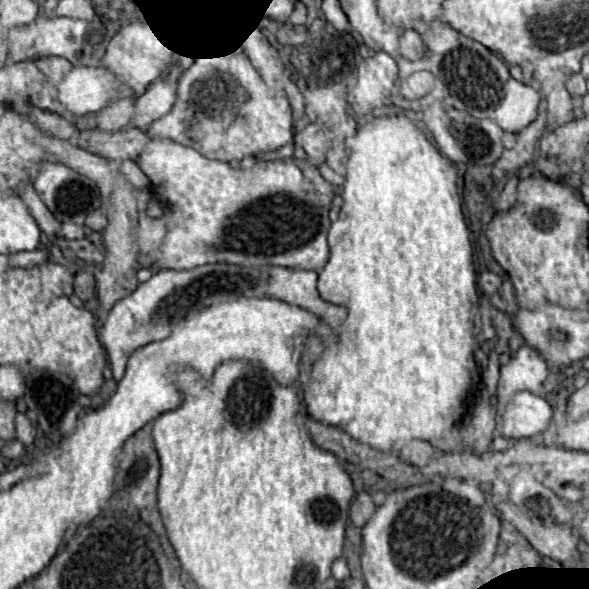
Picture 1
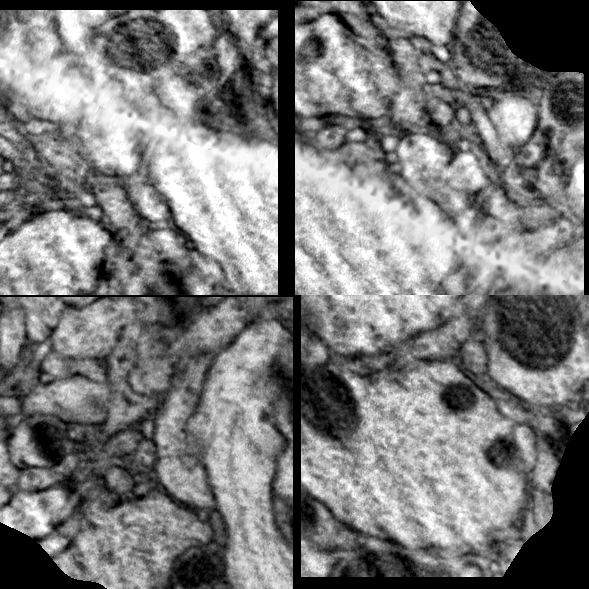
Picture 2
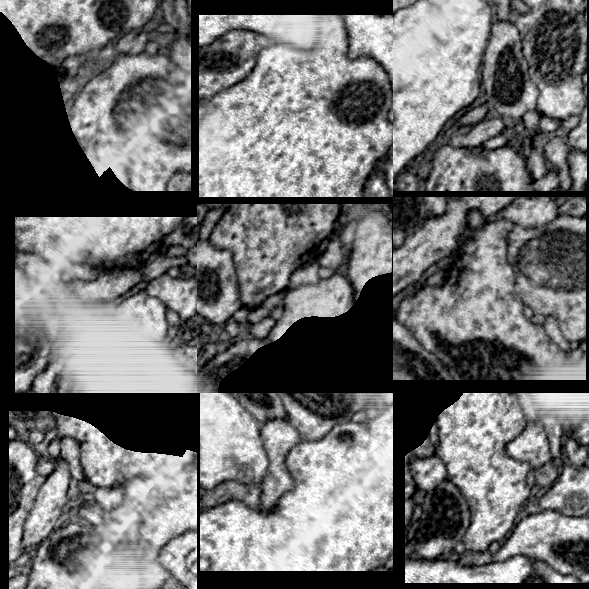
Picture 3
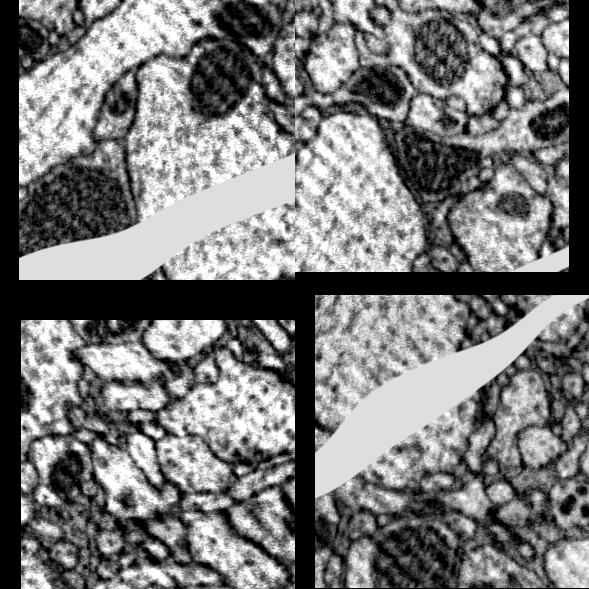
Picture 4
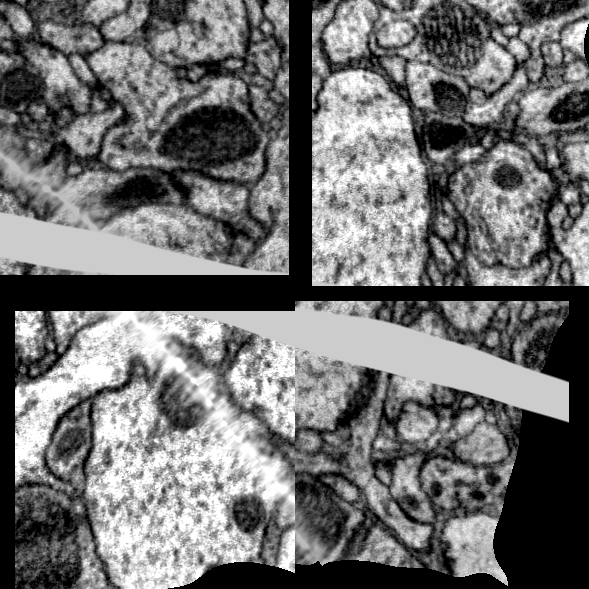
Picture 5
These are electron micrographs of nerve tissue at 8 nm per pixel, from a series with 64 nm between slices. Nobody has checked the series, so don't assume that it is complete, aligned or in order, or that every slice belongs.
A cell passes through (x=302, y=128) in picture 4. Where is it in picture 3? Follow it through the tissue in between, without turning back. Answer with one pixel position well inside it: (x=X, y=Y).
(x=79, y=560)

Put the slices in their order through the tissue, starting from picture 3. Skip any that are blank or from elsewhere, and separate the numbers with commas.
3, 1, 5, 2, 4

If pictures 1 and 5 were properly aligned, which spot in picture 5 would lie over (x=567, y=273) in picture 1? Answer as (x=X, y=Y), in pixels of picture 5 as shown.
(x=519, y=232)

